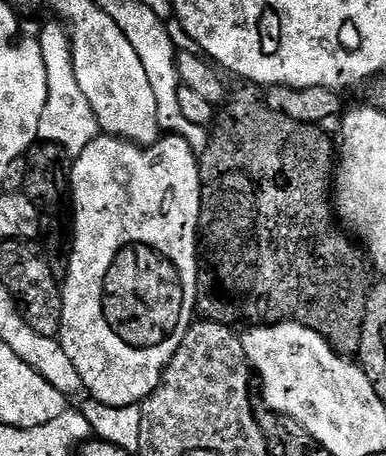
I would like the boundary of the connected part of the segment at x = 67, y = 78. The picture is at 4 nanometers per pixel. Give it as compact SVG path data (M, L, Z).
M58 21L51 22L43 31L37 34L41 44L41 56L45 56L46 64L50 69L50 77L61 80L61 102L48 103L47 110L41 112L39 138L44 142L52 142L61 147L68 155L77 156L97 136L97 123L93 108L89 108L89 100L85 100L85 92L77 84L77 76L72 66L71 40L66 29L58 26Z

